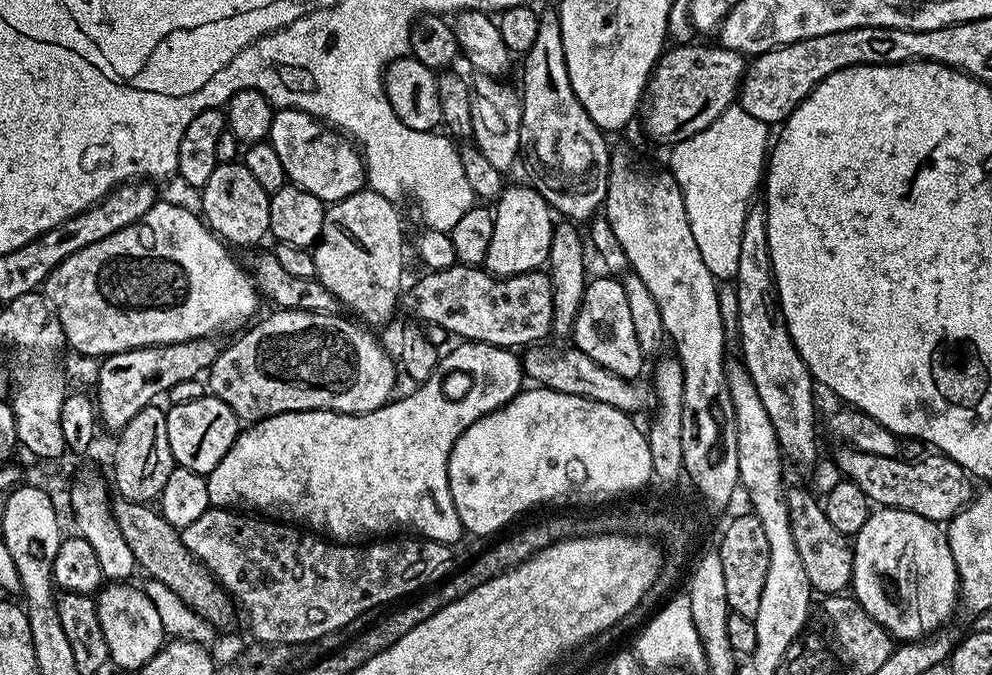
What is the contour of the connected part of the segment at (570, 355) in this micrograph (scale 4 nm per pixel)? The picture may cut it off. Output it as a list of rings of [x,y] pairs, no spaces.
[[[541,342],[523,349],[524,374],[533,385],[552,388],[555,392],[562,394],[574,394],[578,398],[586,398],[590,402],[602,402],[606,406],[614,406],[629,414],[644,411],[647,413],[653,407],[654,393],[651,383],[644,381],[643,384],[643,379],[640,378],[634,380],[622,378],[618,374],[606,370],[606,366],[598,366],[598,362],[594,362],[594,358],[590,358],[590,354],[586,354],[578,347],[569,346],[569,348],[562,349],[561,352],[555,352],[550,345],[551,343]]]

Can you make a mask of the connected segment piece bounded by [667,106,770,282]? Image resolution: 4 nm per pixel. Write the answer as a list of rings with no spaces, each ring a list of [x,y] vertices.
[[[739,106],[725,110],[706,130],[694,134],[681,144],[671,145],[667,167],[678,182],[680,193],[684,195],[684,209],[690,218],[690,230],[694,230],[694,242],[698,242],[698,254],[706,262],[706,270],[717,281],[731,281],[738,274],[738,246],[742,246],[742,226],[746,222],[748,206],[757,195],[766,172],[766,157],[770,152],[769,125],[758,122],[751,114],[746,114]]]

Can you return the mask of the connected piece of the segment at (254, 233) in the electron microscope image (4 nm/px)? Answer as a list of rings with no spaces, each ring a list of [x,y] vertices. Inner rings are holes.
[[[241,161],[226,164],[217,163],[207,186],[200,190],[202,196],[201,215],[209,228],[227,243],[238,246],[252,246],[269,233],[270,194],[262,190],[253,174]]]

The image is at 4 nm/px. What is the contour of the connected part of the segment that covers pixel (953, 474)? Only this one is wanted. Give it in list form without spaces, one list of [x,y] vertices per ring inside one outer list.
[[[840,446],[834,463],[841,477],[856,483],[873,505],[910,510],[914,514],[922,514],[922,518],[927,520],[947,522],[972,499],[973,481],[969,473],[949,456],[931,455],[925,460],[900,460],[899,455],[875,456],[851,446]]]

